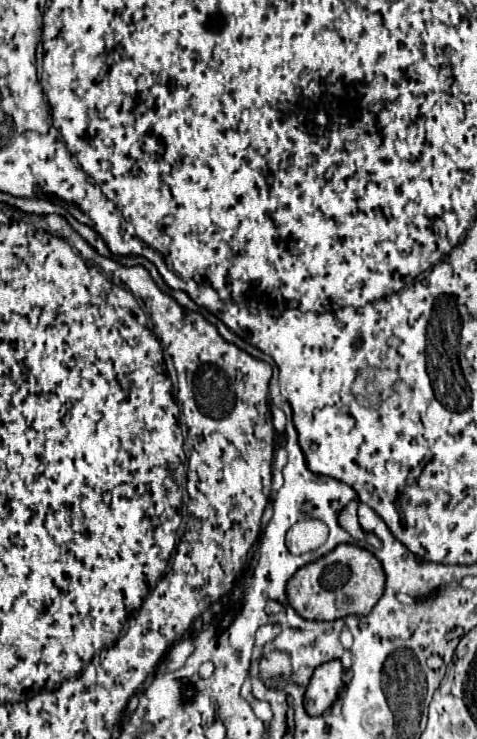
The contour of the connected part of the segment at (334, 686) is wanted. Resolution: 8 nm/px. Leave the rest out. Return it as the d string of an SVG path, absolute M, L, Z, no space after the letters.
M339 659L323 663L315 669L307 693L305 693L305 711L309 715L321 715L337 699L343 687L343 665Z

